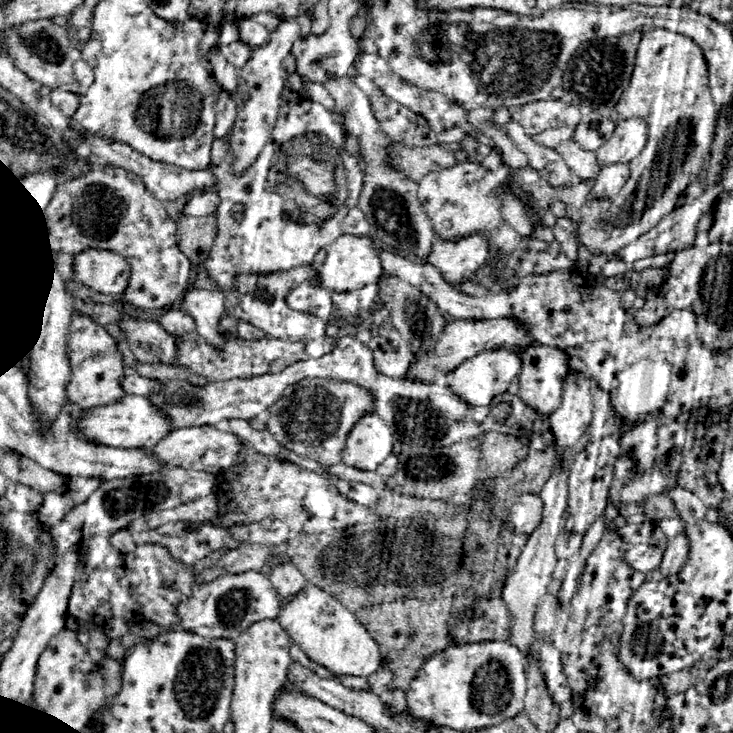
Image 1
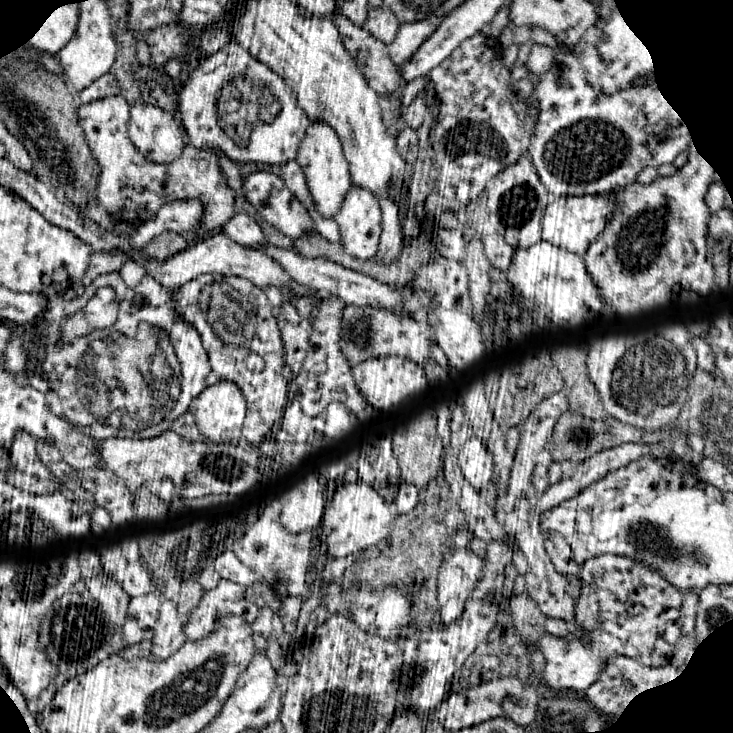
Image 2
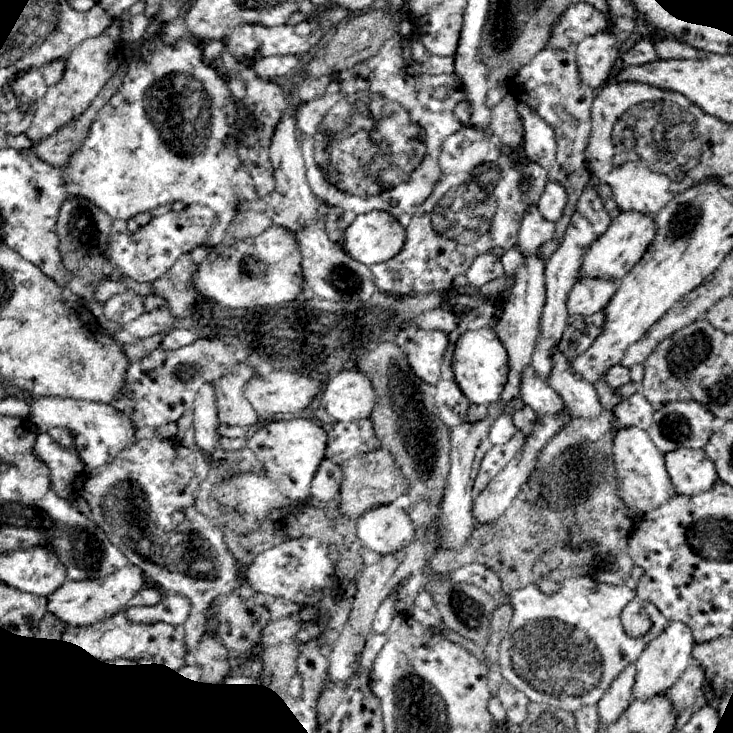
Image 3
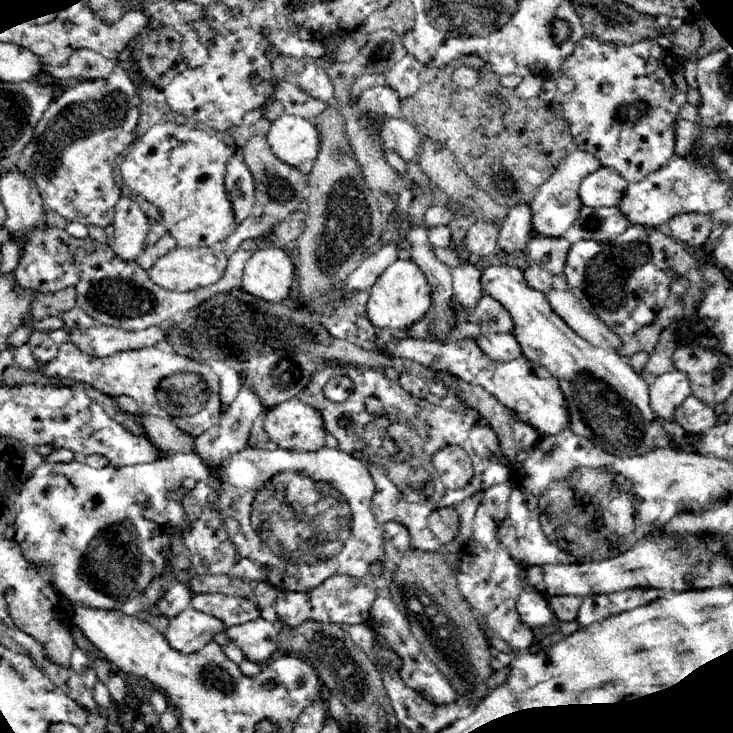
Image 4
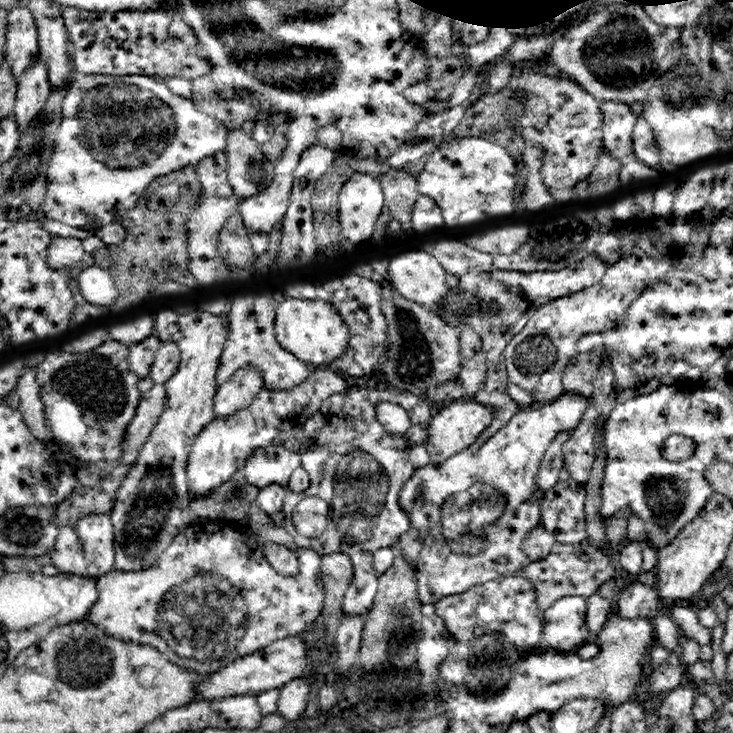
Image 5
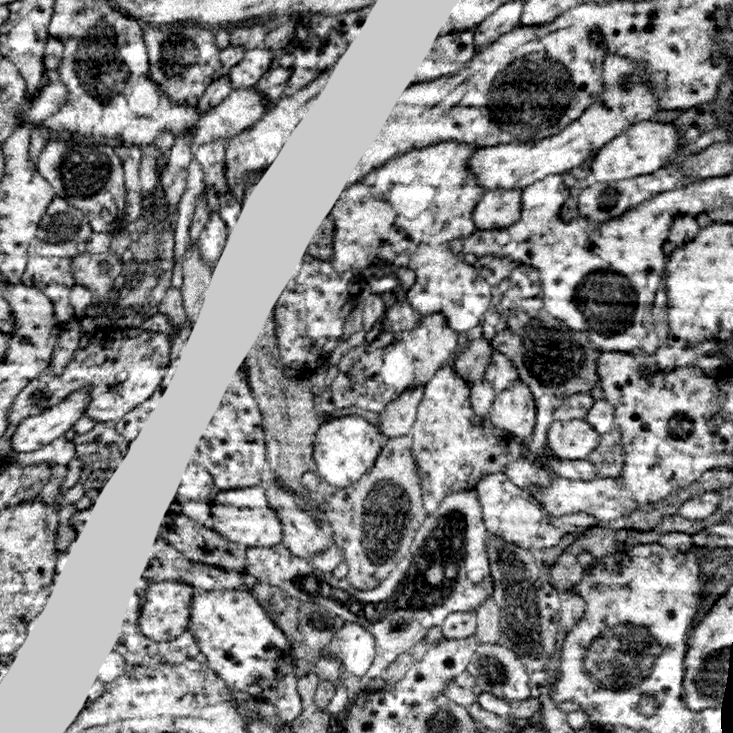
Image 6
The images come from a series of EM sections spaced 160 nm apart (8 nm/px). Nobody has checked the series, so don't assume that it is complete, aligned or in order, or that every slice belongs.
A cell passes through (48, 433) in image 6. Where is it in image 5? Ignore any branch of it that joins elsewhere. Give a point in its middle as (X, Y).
(509, 461)

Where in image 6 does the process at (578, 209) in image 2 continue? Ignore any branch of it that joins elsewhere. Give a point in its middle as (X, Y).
(572, 440)

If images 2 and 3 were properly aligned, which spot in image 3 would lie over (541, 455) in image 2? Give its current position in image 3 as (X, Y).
(438, 591)

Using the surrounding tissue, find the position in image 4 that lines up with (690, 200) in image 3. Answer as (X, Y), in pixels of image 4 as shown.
(620, 451)

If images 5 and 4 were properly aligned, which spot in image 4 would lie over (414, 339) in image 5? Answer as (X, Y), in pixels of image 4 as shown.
(291, 339)

